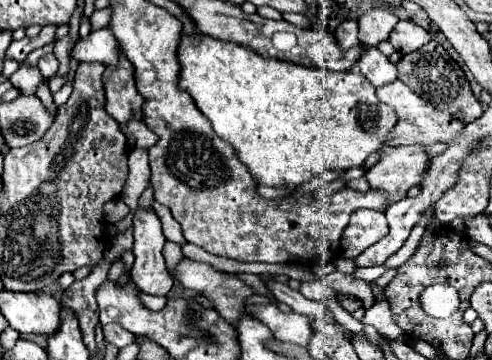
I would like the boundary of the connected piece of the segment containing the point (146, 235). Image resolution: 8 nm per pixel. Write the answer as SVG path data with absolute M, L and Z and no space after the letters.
M137 207L133 211L133 235L135 263L131 267L131 279L143 293L167 295L173 285L163 259L163 245L167 239L161 231L161 221L153 209Z

